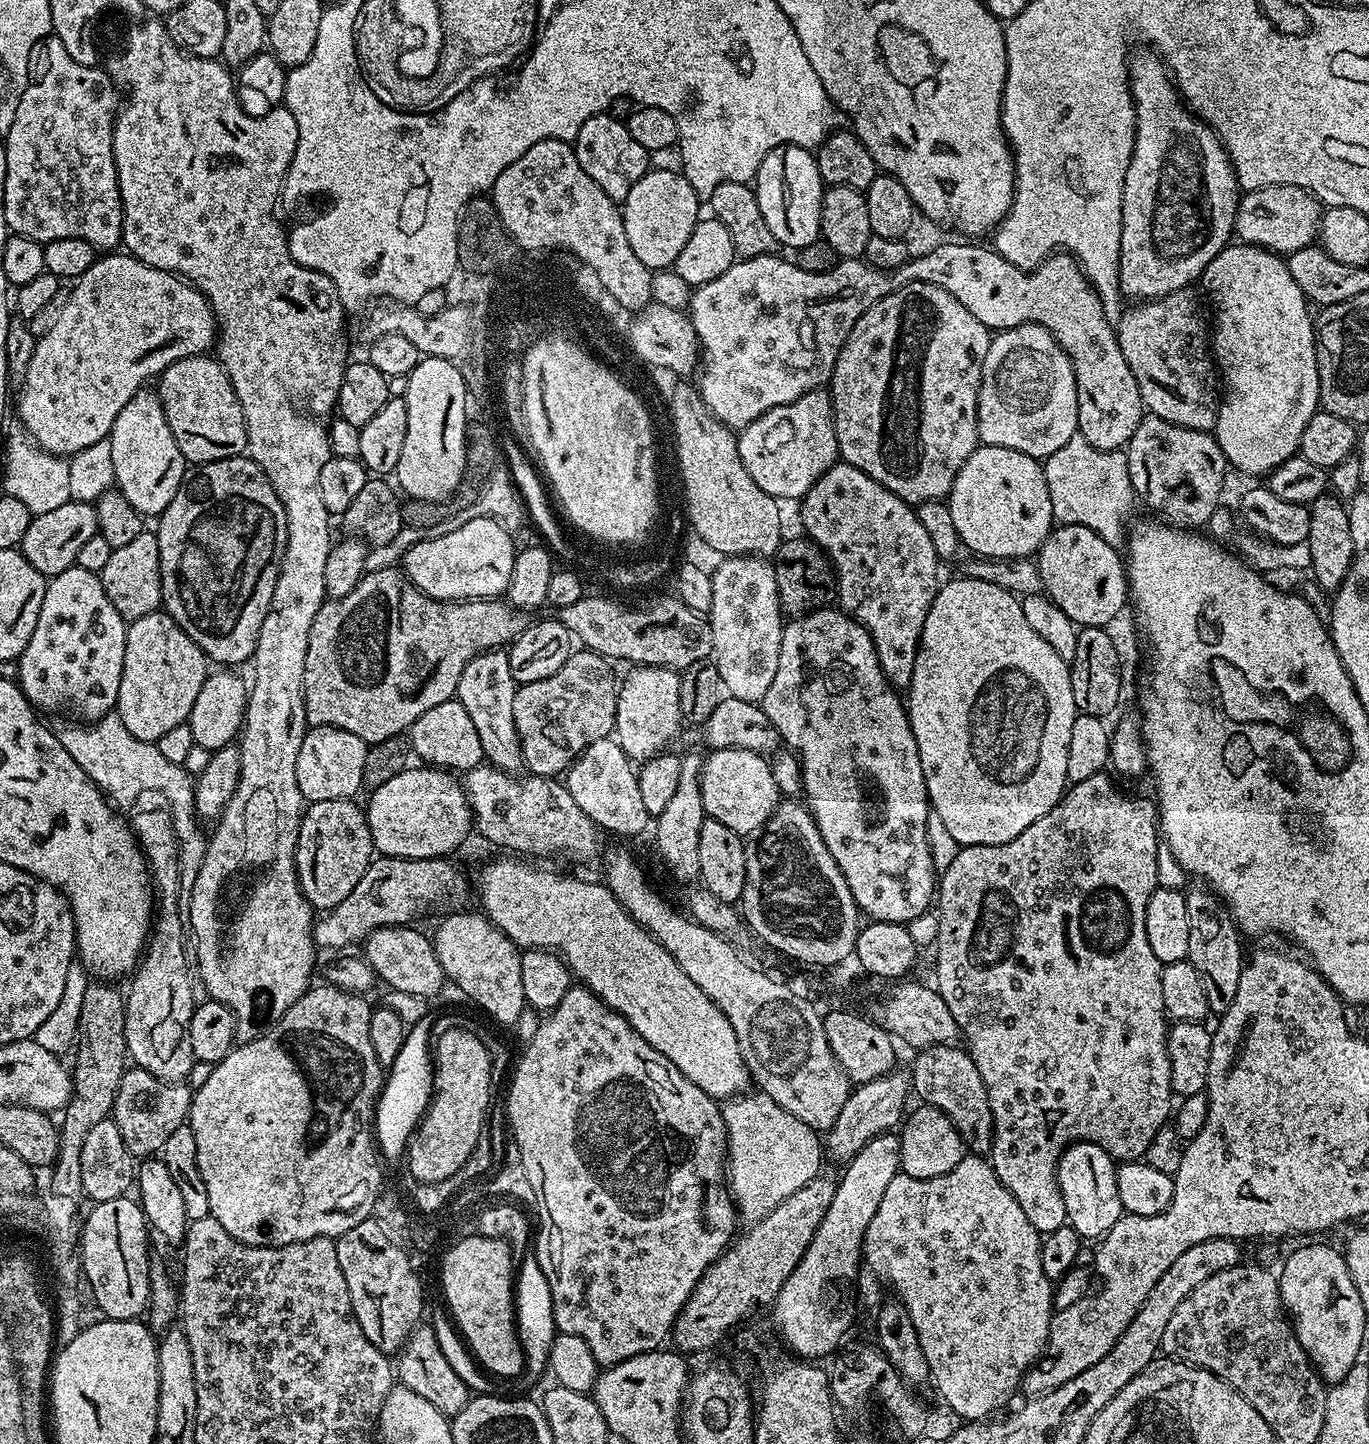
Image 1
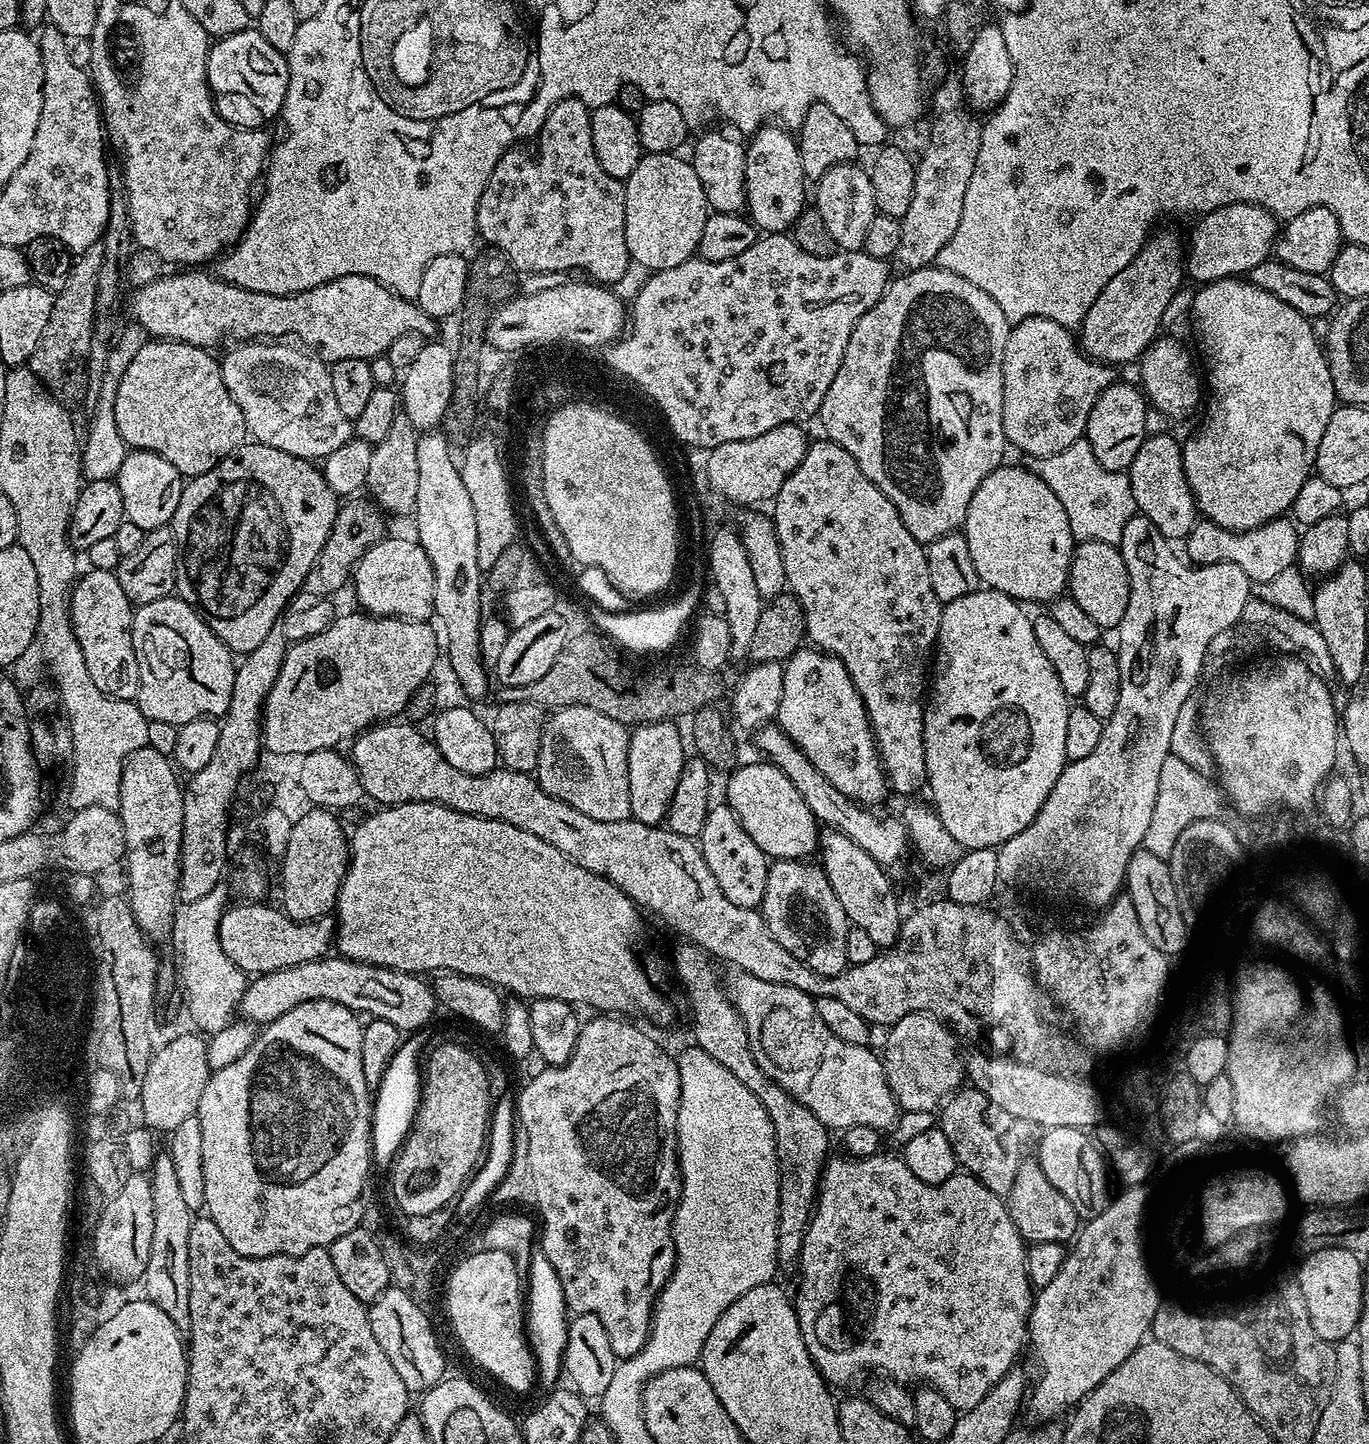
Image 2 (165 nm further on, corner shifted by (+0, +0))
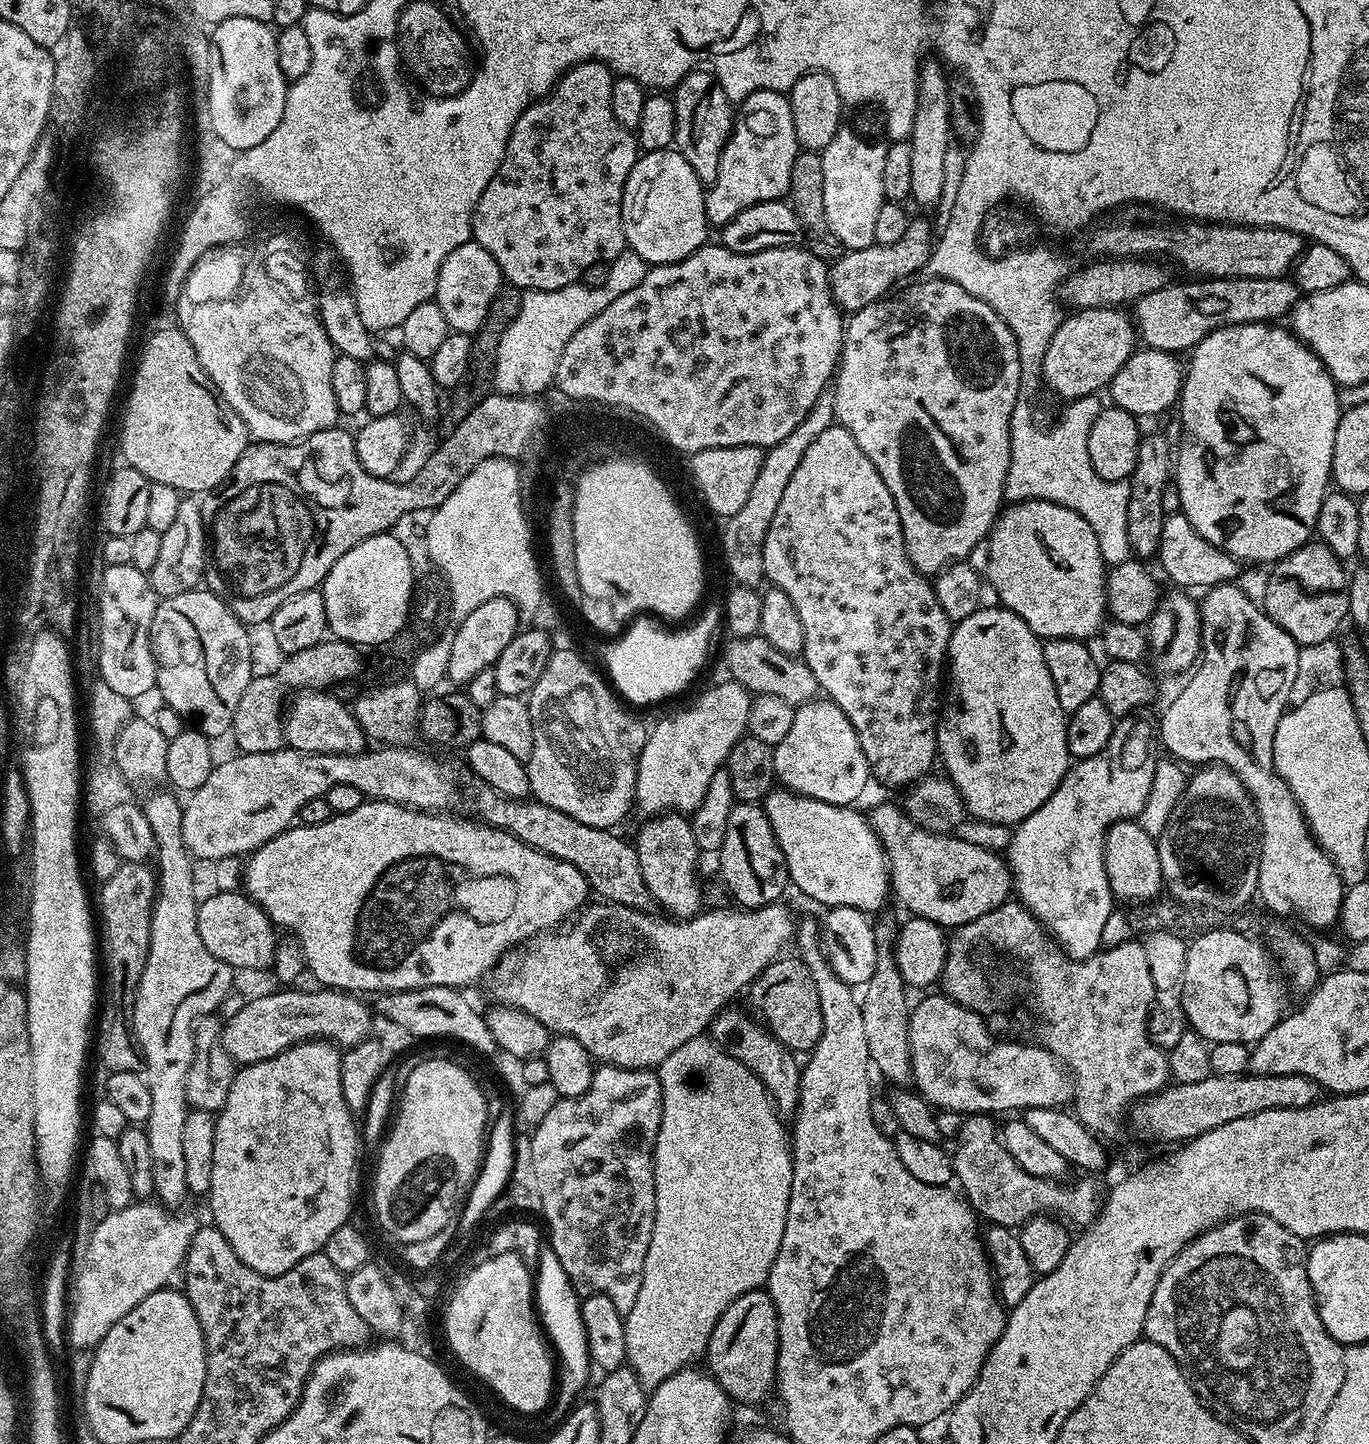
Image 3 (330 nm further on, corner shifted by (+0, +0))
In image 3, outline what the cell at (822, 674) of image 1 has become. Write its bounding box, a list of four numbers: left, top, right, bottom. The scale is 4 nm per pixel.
[772,698,870,806]

